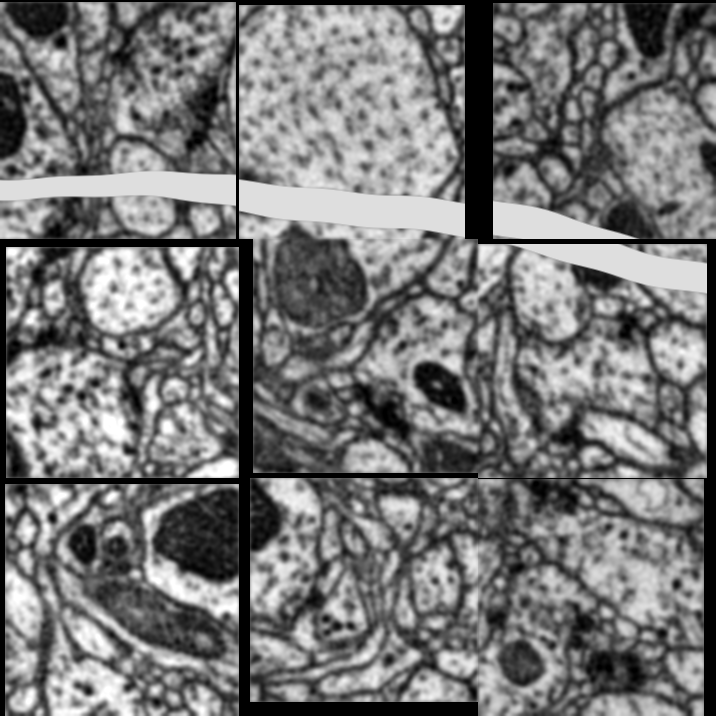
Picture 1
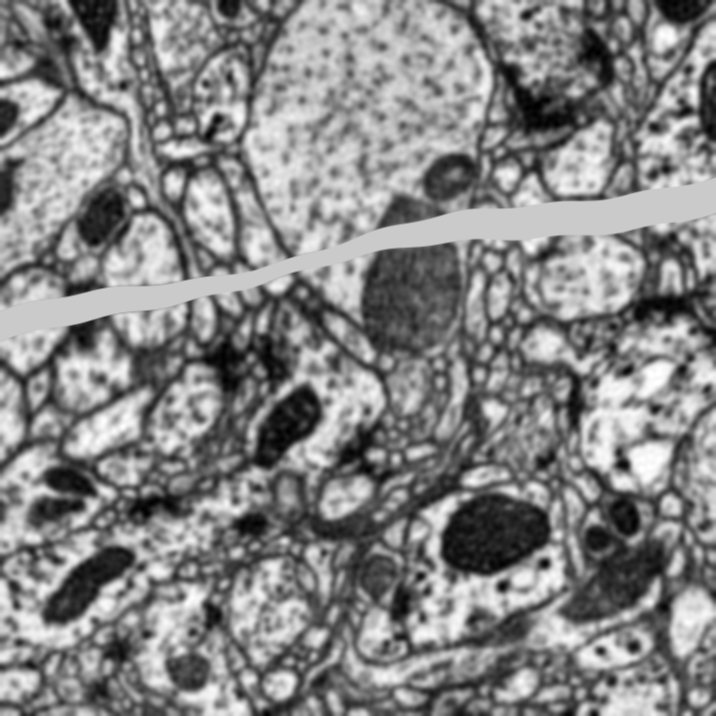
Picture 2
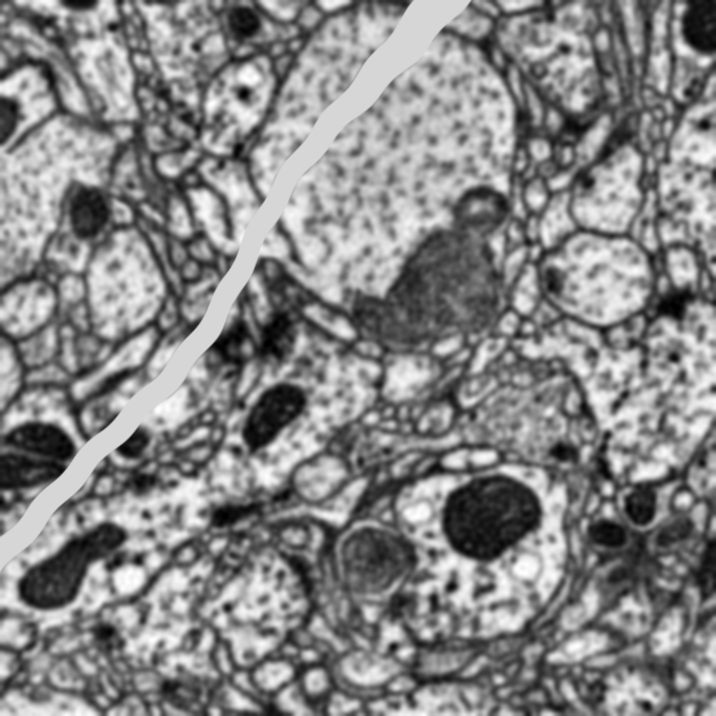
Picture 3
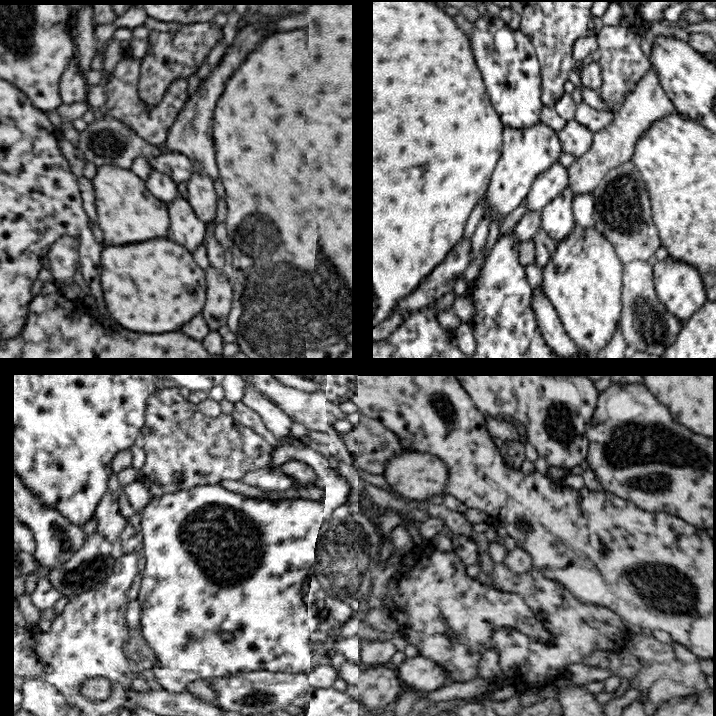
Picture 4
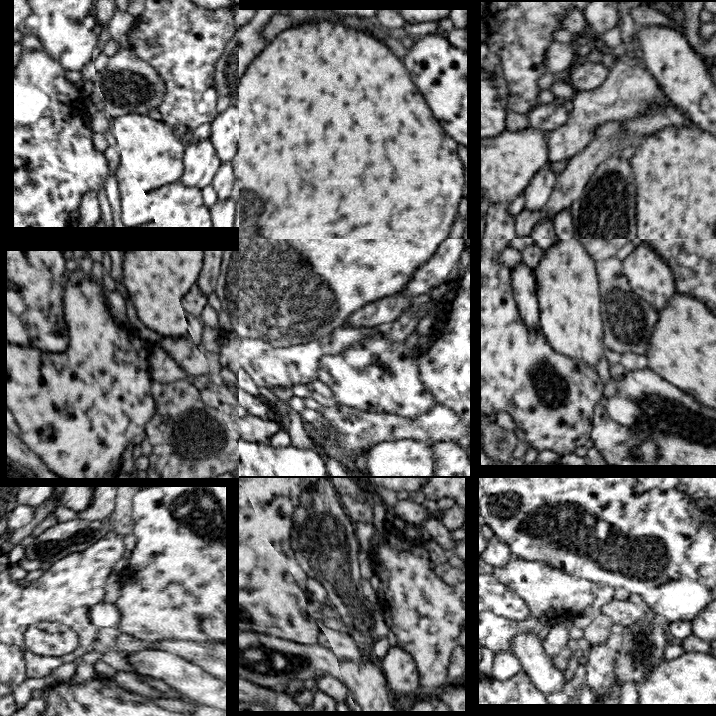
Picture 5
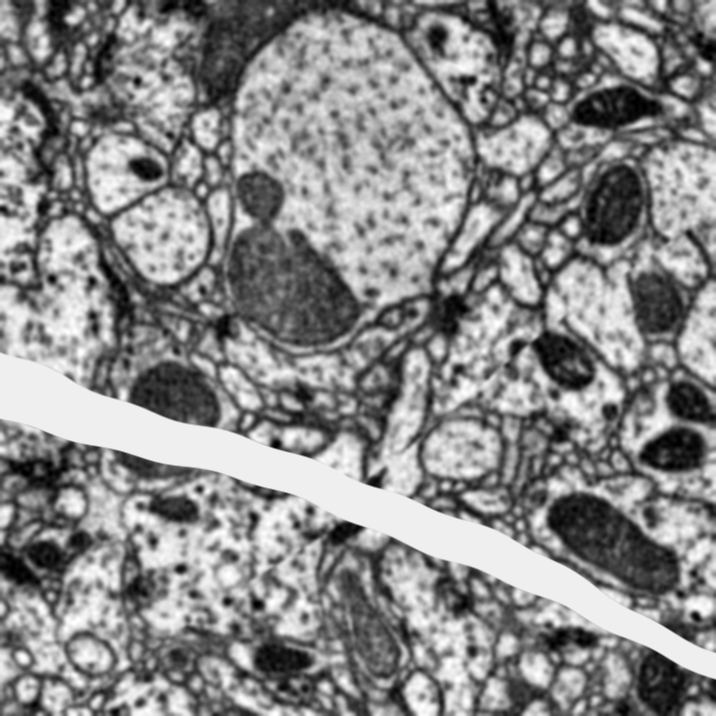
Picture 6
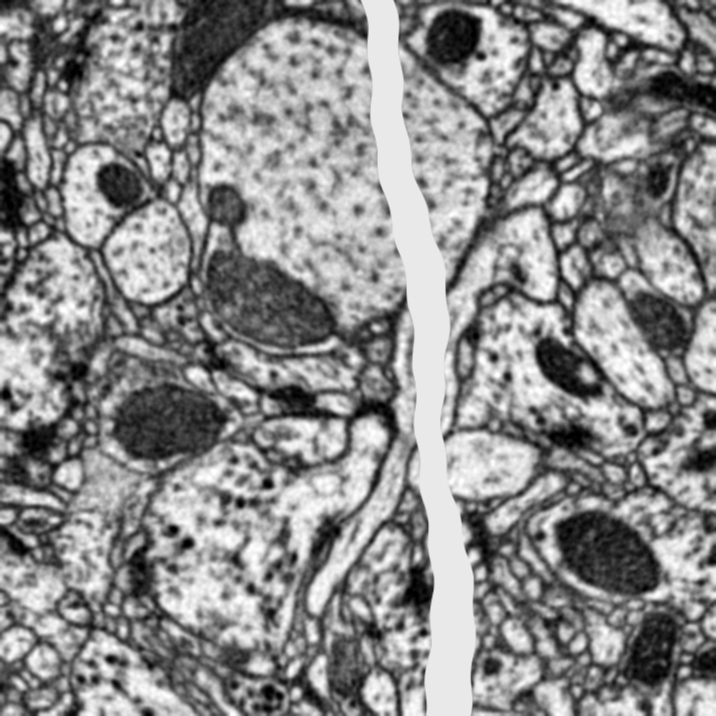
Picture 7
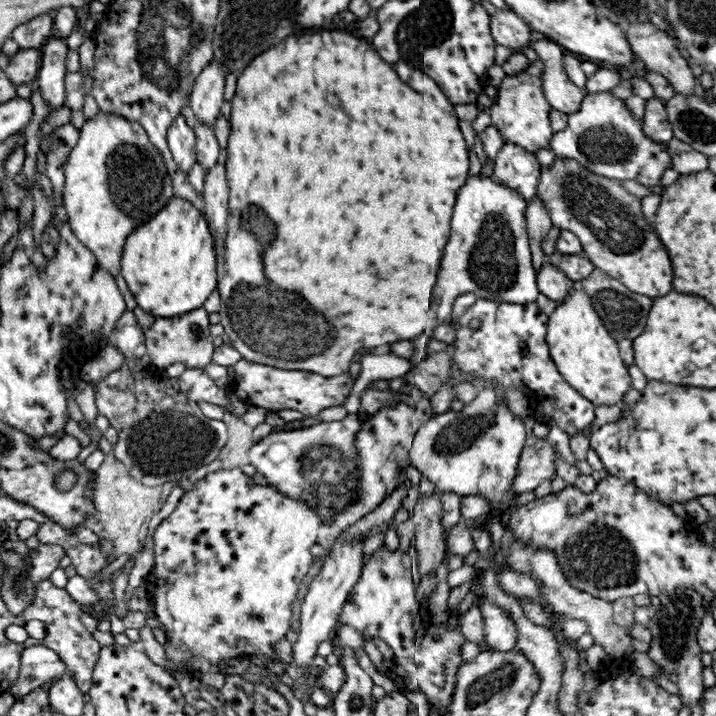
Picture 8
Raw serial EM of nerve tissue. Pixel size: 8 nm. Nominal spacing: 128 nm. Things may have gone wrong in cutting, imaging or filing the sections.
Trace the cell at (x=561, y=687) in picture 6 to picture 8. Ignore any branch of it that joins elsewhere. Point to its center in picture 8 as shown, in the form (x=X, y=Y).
(x=495, y=691)

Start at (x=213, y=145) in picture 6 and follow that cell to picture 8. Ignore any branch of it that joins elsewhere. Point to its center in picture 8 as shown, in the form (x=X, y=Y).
(x=209, y=95)

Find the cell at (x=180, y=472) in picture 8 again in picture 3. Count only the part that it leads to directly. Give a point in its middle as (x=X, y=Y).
(x=530, y=420)

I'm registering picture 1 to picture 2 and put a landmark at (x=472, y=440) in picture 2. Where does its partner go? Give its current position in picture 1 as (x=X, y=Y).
(x=258, y=416)

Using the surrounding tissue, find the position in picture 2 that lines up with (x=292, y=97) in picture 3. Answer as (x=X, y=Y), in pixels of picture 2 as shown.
(x=275, y=78)

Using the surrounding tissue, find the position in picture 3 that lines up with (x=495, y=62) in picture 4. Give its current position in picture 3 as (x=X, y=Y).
(x=260, y=89)

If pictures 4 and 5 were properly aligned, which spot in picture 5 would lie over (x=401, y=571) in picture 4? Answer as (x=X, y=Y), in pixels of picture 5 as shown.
(x=380, y=560)

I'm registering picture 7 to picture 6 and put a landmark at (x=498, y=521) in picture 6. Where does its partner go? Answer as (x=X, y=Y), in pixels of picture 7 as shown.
(x=493, y=542)

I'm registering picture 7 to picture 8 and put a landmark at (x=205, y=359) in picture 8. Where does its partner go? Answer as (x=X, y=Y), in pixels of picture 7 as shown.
(x=197, y=341)

